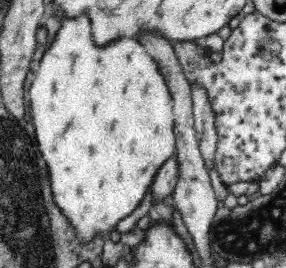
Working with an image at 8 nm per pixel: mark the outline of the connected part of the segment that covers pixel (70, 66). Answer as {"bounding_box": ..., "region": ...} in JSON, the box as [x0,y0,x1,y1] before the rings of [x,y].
{"bounding_box":[28,16,175,242],"region":[[[86,16],[64,20],[61,24],[56,40],[40,60],[28,96],[38,150],[48,167],[52,196],[74,226],[80,242],[88,242],[98,234],[109,237],[117,230],[118,222],[140,206],[157,170],[175,156],[173,98],[163,73],[138,40],[122,38],[106,48],[98,48],[90,36]]]}

